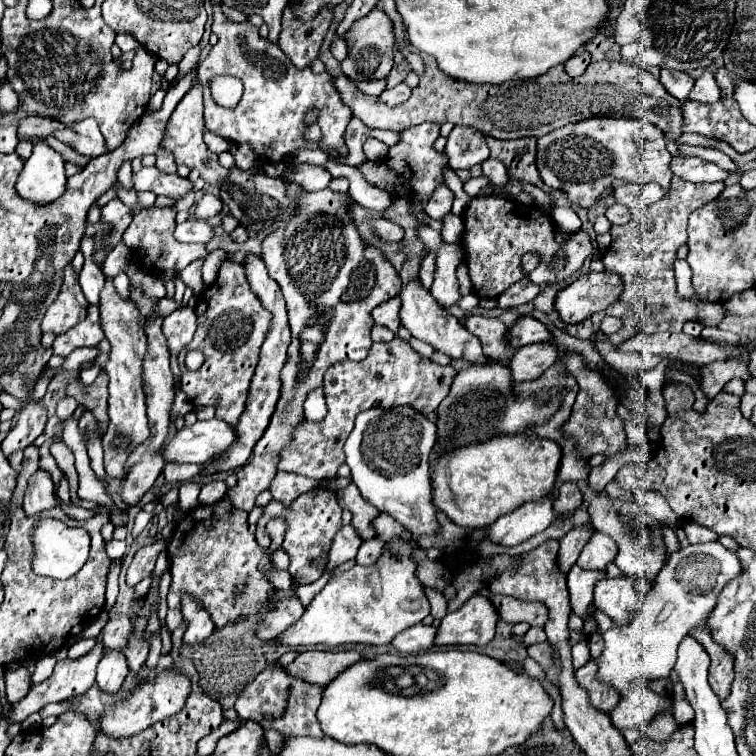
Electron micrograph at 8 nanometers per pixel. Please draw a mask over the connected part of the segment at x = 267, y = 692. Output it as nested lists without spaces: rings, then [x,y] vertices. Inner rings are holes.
[[[278,663],[268,665],[260,675],[240,693],[236,701],[238,715],[248,721],[260,723],[264,729],[274,729],[282,733],[284,737],[326,737],[318,725],[316,711],[322,701],[322,689],[320,685],[306,685],[300,681],[300,677],[290,677],[284,667]]]

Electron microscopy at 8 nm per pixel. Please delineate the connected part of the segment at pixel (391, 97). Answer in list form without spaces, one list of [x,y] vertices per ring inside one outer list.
[[[398,83],[394,89],[386,89],[386,91],[382,93],[382,101],[384,101],[386,105],[390,105],[390,107],[404,103],[406,97],[410,97],[410,87],[408,87],[406,83]]]

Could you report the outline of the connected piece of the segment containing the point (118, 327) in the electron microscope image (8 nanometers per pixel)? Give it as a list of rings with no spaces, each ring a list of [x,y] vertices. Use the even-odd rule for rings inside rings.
[[[106,279],[106,287],[100,293],[100,319],[102,319],[102,331],[112,345],[110,359],[102,367],[110,377],[110,387],[108,387],[110,389],[110,397],[108,397],[110,423],[108,423],[108,431],[102,435],[104,467],[106,467],[108,477],[122,479],[122,473],[126,467],[126,457],[134,451],[134,447],[144,443],[150,435],[148,419],[146,419],[145,394],[141,388],[139,374],[139,368],[141,368],[147,349],[147,337],[144,327],[140,325],[136,305],[118,297],[118,293],[112,287],[112,279]],[[118,433],[122,433],[122,437],[130,437],[130,449],[124,449],[122,453],[118,453],[114,449],[114,445],[110,445],[110,441],[114,441],[114,437],[118,437]]]

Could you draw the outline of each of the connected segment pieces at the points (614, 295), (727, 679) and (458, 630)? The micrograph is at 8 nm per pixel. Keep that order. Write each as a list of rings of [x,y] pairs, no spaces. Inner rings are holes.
[[[586,273],[556,295],[554,307],[564,323],[580,323],[586,317],[606,311],[620,299],[622,279],[616,273]]]
[[[706,625],[692,629],[690,635],[704,645],[704,649],[710,655],[710,669],[708,669],[708,683],[712,691],[718,695],[718,699],[728,697],[730,693],[730,683],[734,679],[734,669],[732,669],[732,657],[710,639],[710,633],[706,633]]]
[[[472,595],[456,613],[442,617],[436,645],[486,645],[494,637],[498,613],[484,595]]]

